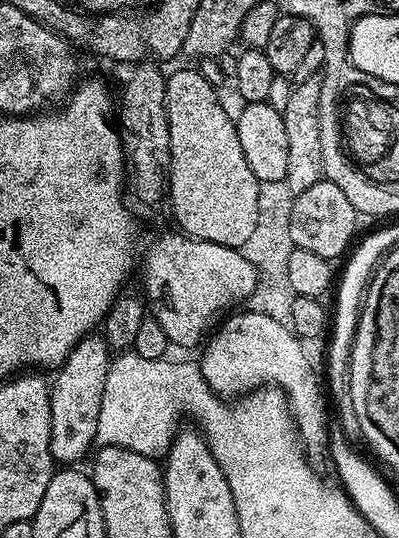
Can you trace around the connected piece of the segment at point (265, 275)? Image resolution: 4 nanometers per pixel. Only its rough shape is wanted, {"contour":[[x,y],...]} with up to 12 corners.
{"contour":[[286,180],[261,182],[240,250],[259,275],[249,312],[290,320],[294,250]]}

